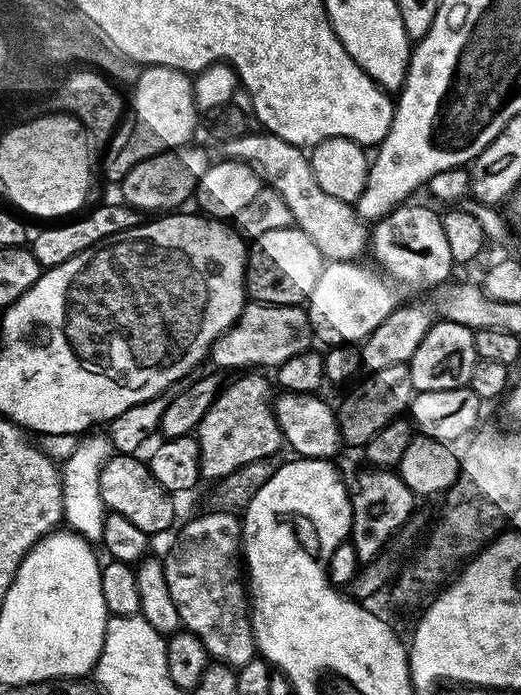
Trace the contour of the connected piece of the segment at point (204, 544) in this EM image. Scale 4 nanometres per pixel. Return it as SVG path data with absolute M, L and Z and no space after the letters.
M208 510L205 513L181 530L168 556L163 557L166 586L170 586L170 598L174 598L174 606L178 606L181 625L198 637L213 661L239 670L258 656L252 633L250 600L242 579L242 524L231 511Z

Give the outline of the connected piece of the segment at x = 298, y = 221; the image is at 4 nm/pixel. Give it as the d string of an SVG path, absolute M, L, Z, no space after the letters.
M249 130L244 136L223 141L219 148L219 155L223 159L244 160L260 175L261 181L267 187L282 194L286 206L290 206L293 225L313 240L314 246L318 246L325 261L359 261L363 257L360 255L369 251L369 225L360 219L353 205L326 194L326 190L318 186L317 180L314 179L314 170L310 170L305 149L296 148L290 142L263 130Z

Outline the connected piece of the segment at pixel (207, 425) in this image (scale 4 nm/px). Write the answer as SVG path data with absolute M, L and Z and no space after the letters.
M248 370L237 380L223 385L216 401L206 410L194 433L200 443L200 475L205 481L225 479L240 467L258 459L277 455L284 444L284 435L276 421L273 385L263 371Z

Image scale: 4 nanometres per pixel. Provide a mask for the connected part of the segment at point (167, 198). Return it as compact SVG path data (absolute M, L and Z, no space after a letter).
M192 147L173 148L170 152L138 162L126 178L118 181L119 199L141 214L172 214L183 209L187 205L184 203L195 197L198 182L202 182L202 174L206 174L210 163L206 149Z

